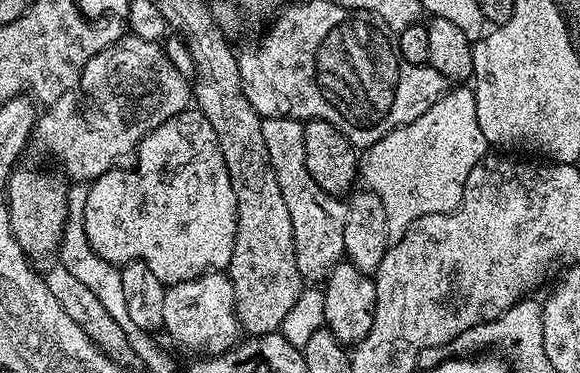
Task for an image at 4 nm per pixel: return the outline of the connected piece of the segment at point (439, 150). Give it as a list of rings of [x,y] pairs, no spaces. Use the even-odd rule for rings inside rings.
[[[458,85],[453,89],[447,90],[446,94],[440,96],[432,105],[432,109],[428,109],[428,113],[420,113],[420,117],[416,117],[416,121],[412,121],[408,125],[398,127],[392,133],[388,133],[384,137],[380,137],[380,141],[376,141],[371,147],[365,148],[360,155],[360,179],[361,182],[369,189],[372,194],[380,201],[380,205],[384,205],[384,213],[388,221],[388,241],[391,245],[396,241],[400,241],[400,237],[404,237],[404,233],[408,233],[408,229],[416,221],[420,221],[420,217],[428,217],[429,215],[448,215],[455,211],[462,204],[462,194],[464,193],[464,185],[468,181],[468,173],[472,173],[472,169],[479,163],[481,159],[487,158],[488,144],[484,133],[480,133],[480,121],[476,121],[476,97],[473,90],[466,85]]]

